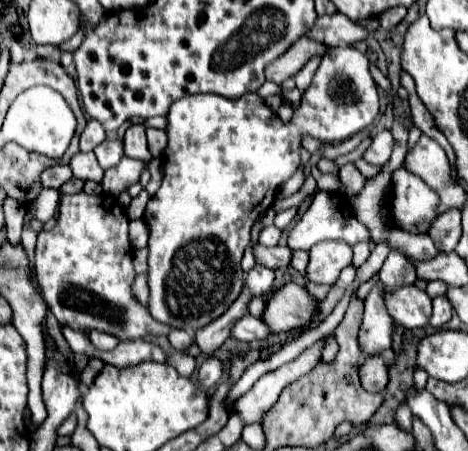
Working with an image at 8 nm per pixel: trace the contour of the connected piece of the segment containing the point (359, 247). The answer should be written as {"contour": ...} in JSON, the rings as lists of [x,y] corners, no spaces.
{"contour":[[[367,239],[365,243],[357,243],[355,247],[353,247],[353,263],[355,263],[355,267],[359,267],[359,265],[363,265],[365,263],[365,259],[369,257],[369,241],[371,239]]]}

